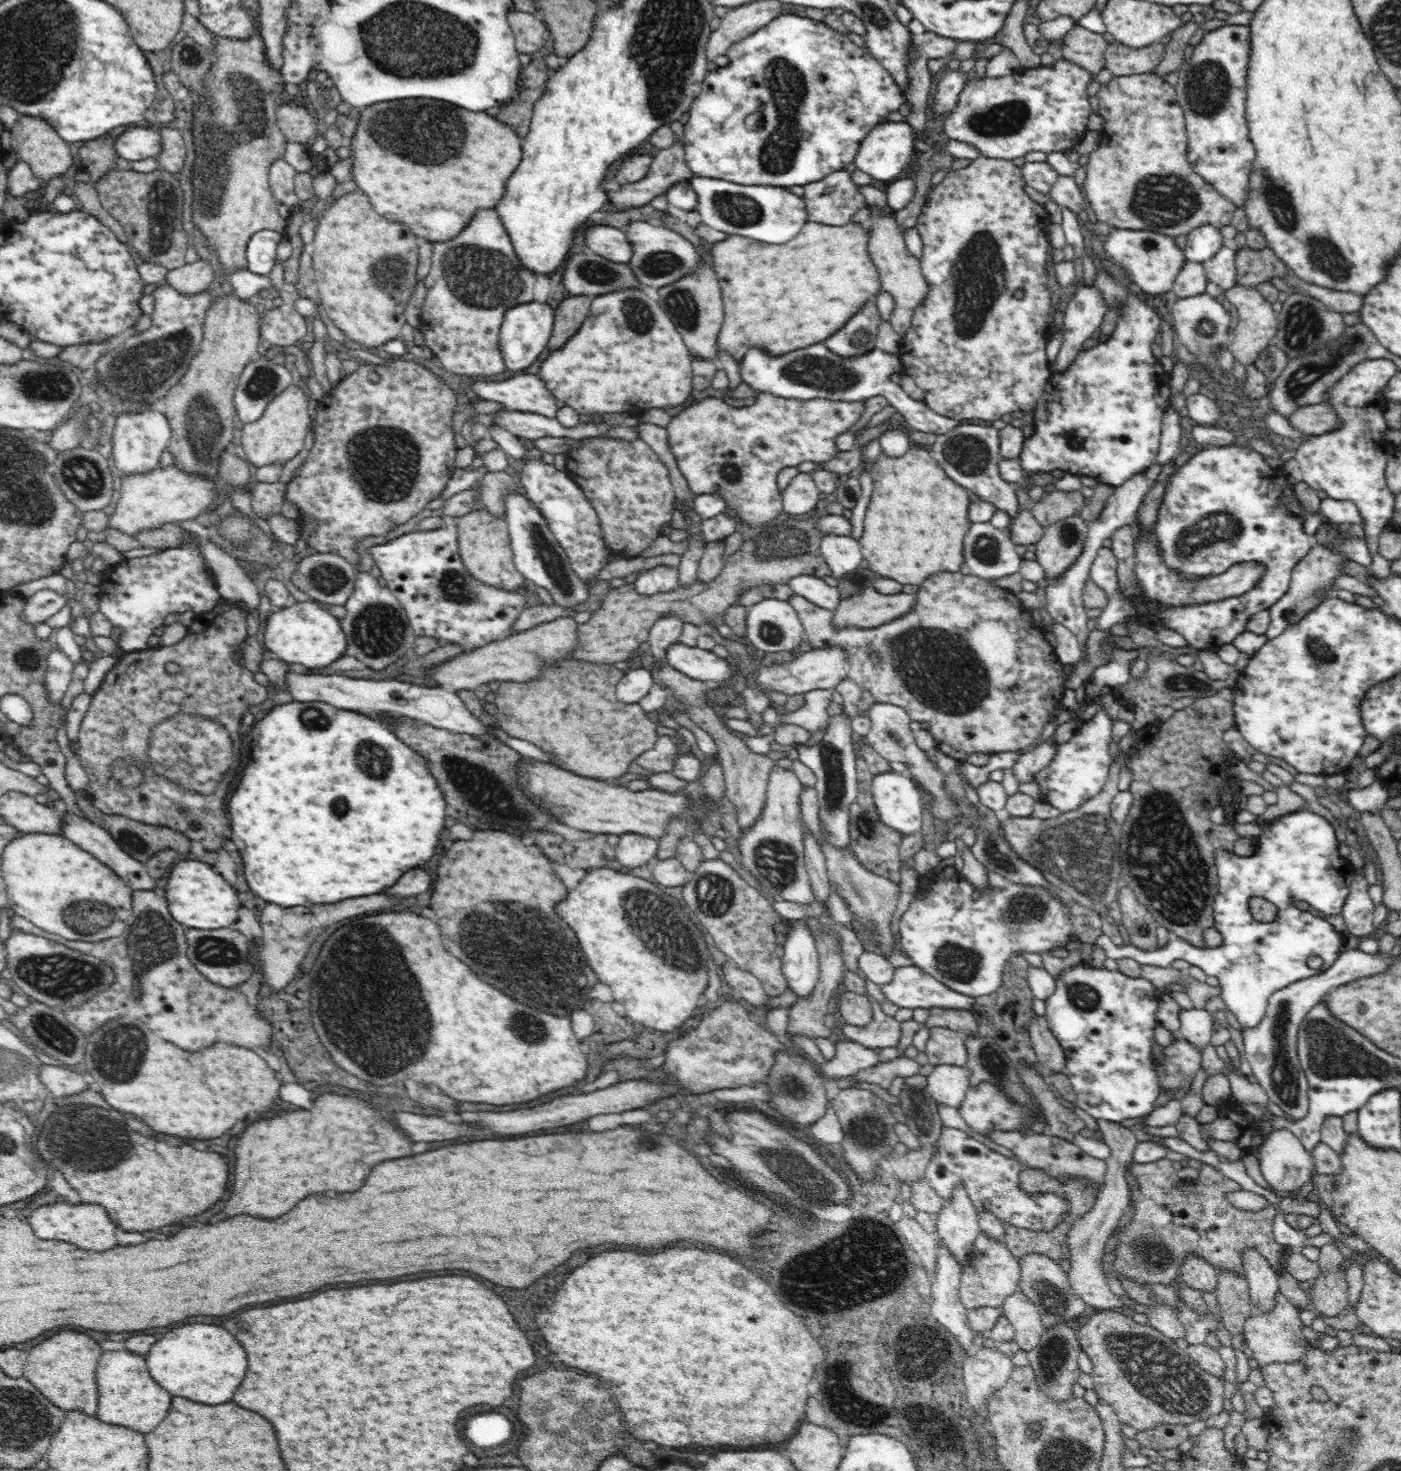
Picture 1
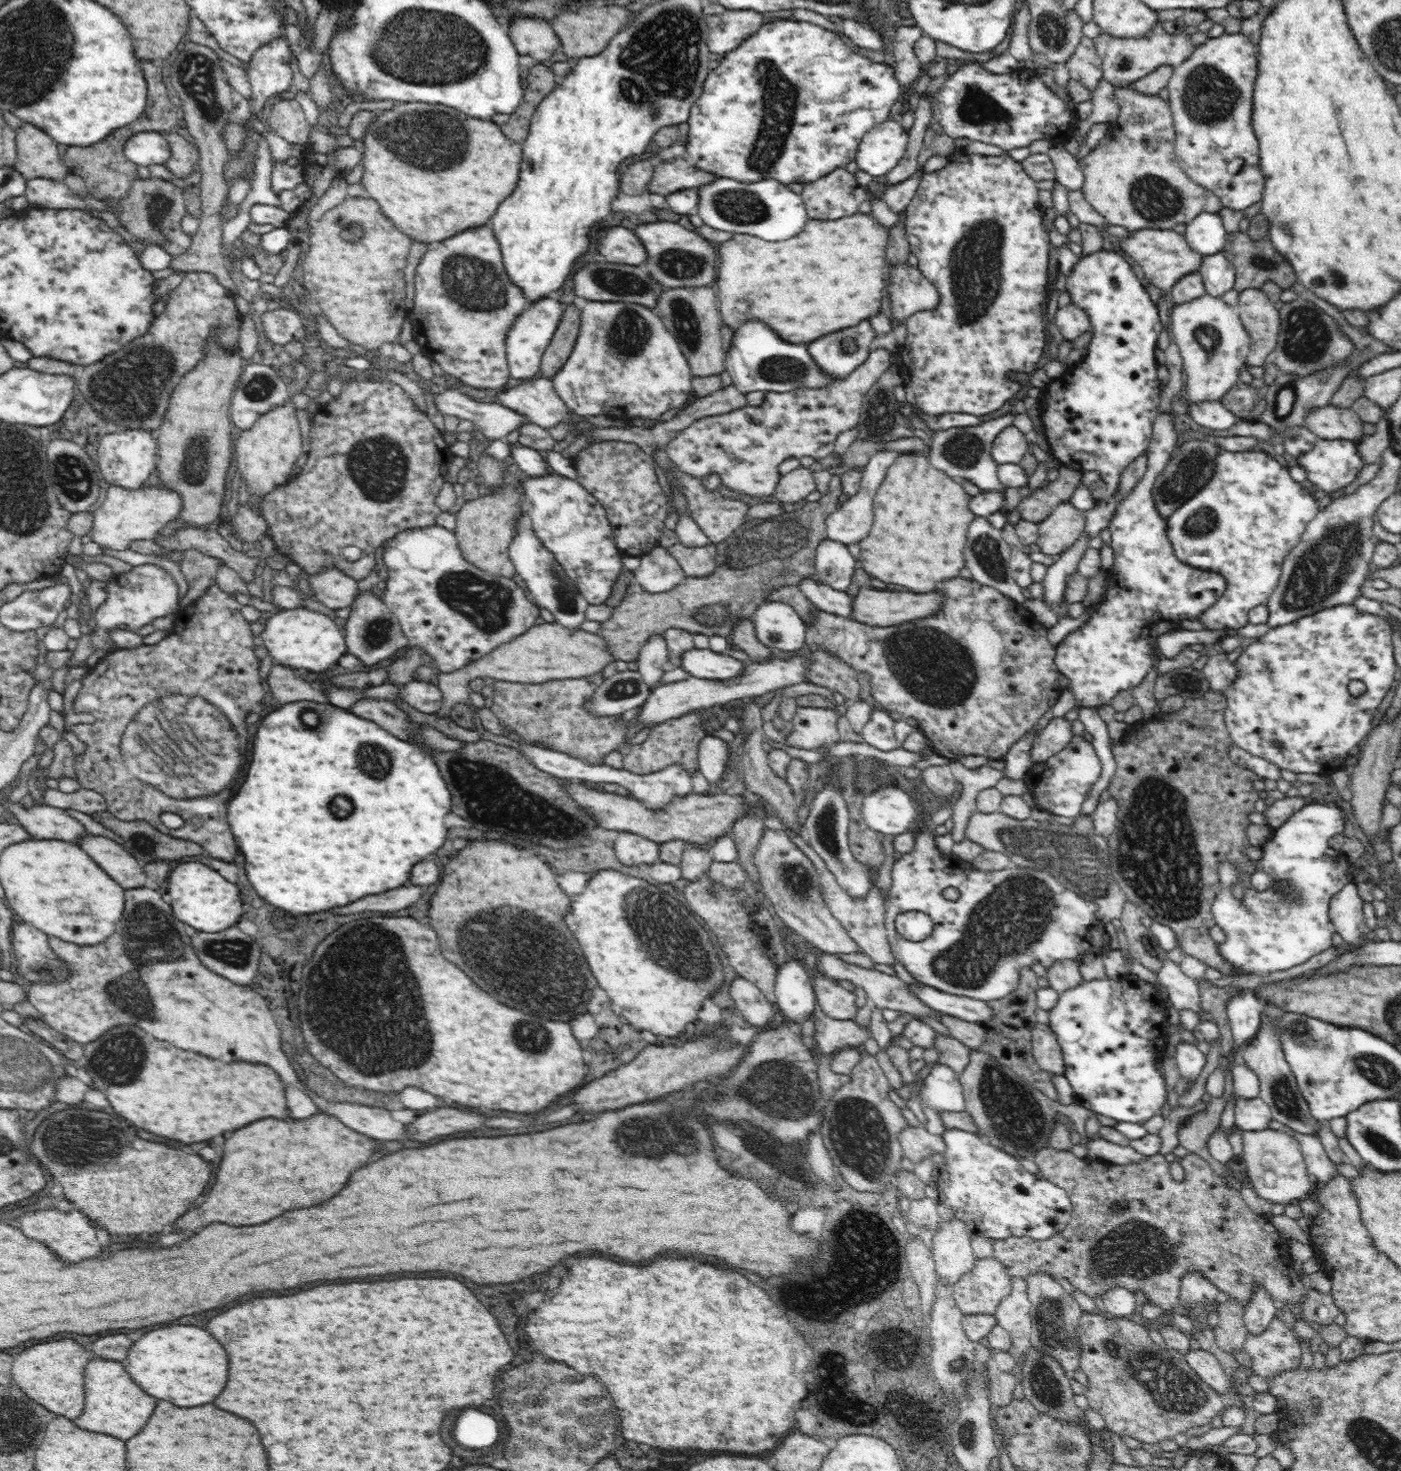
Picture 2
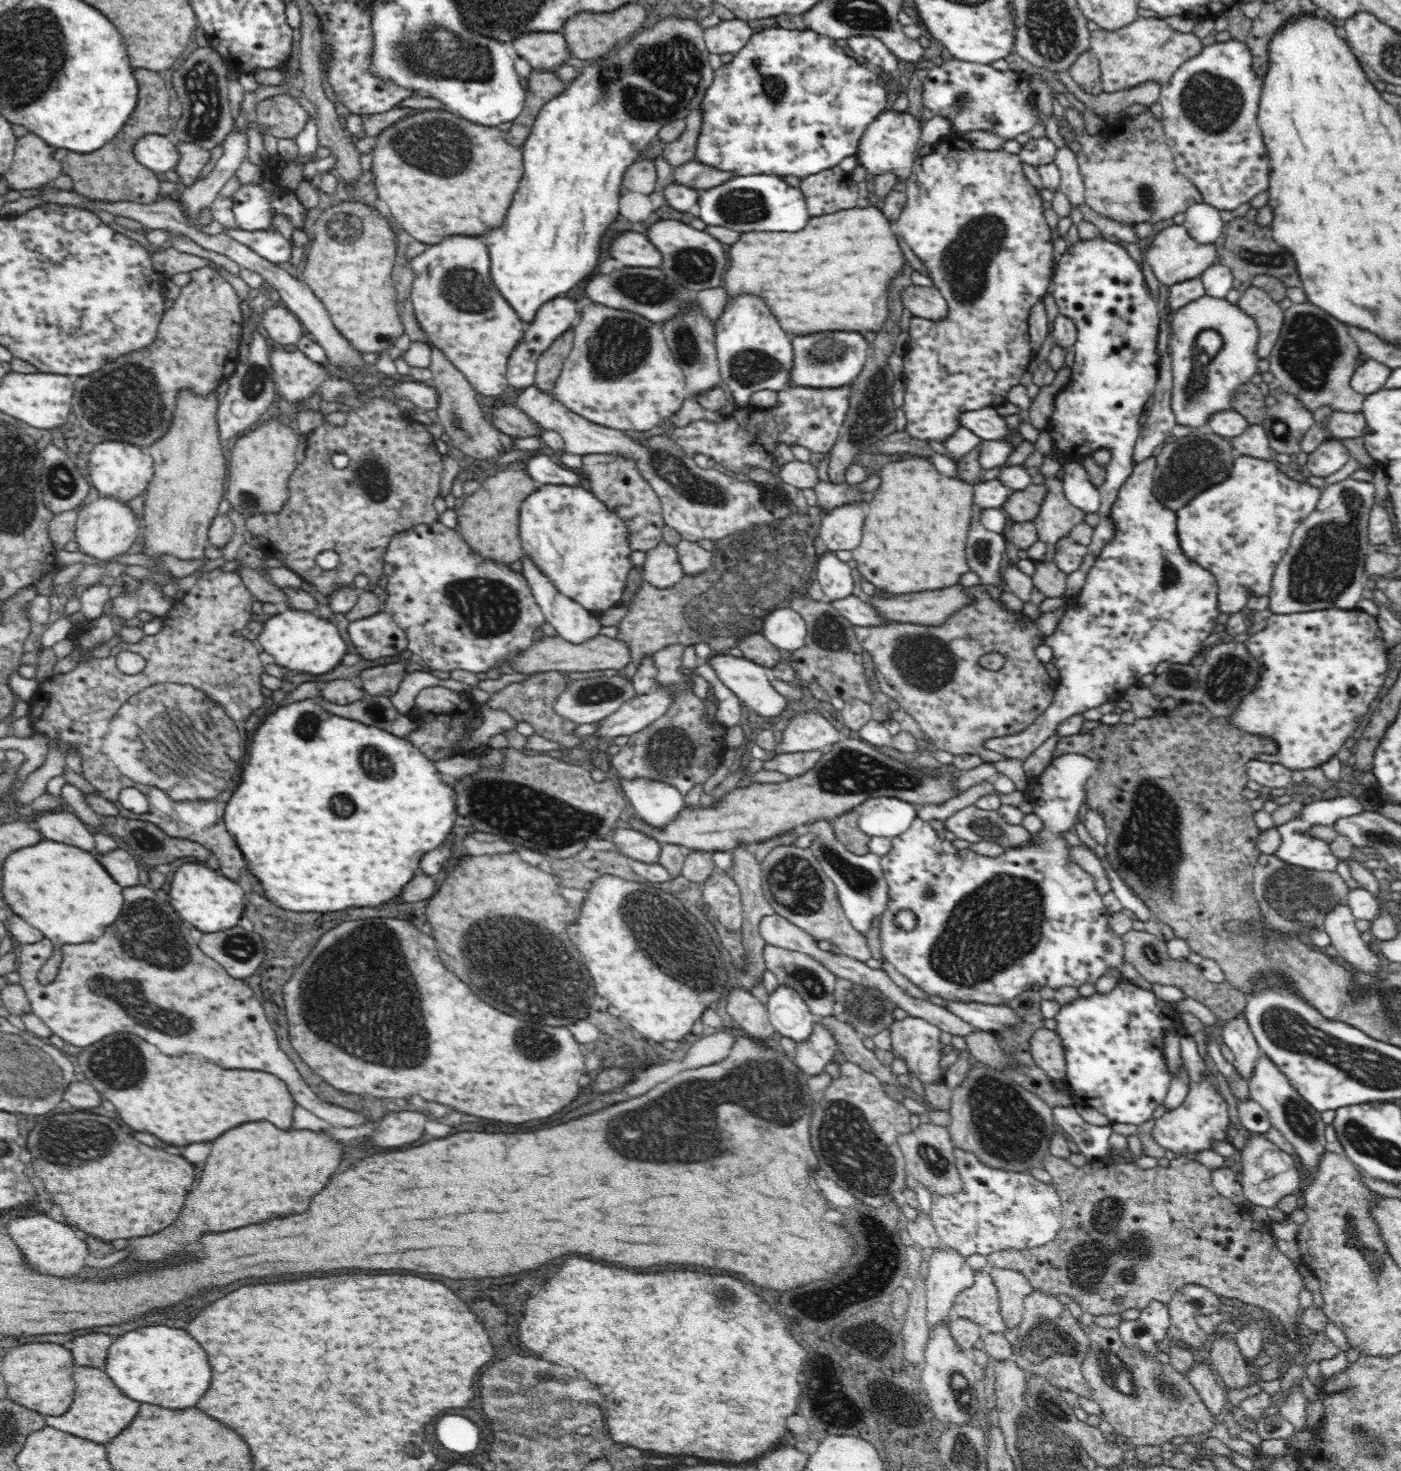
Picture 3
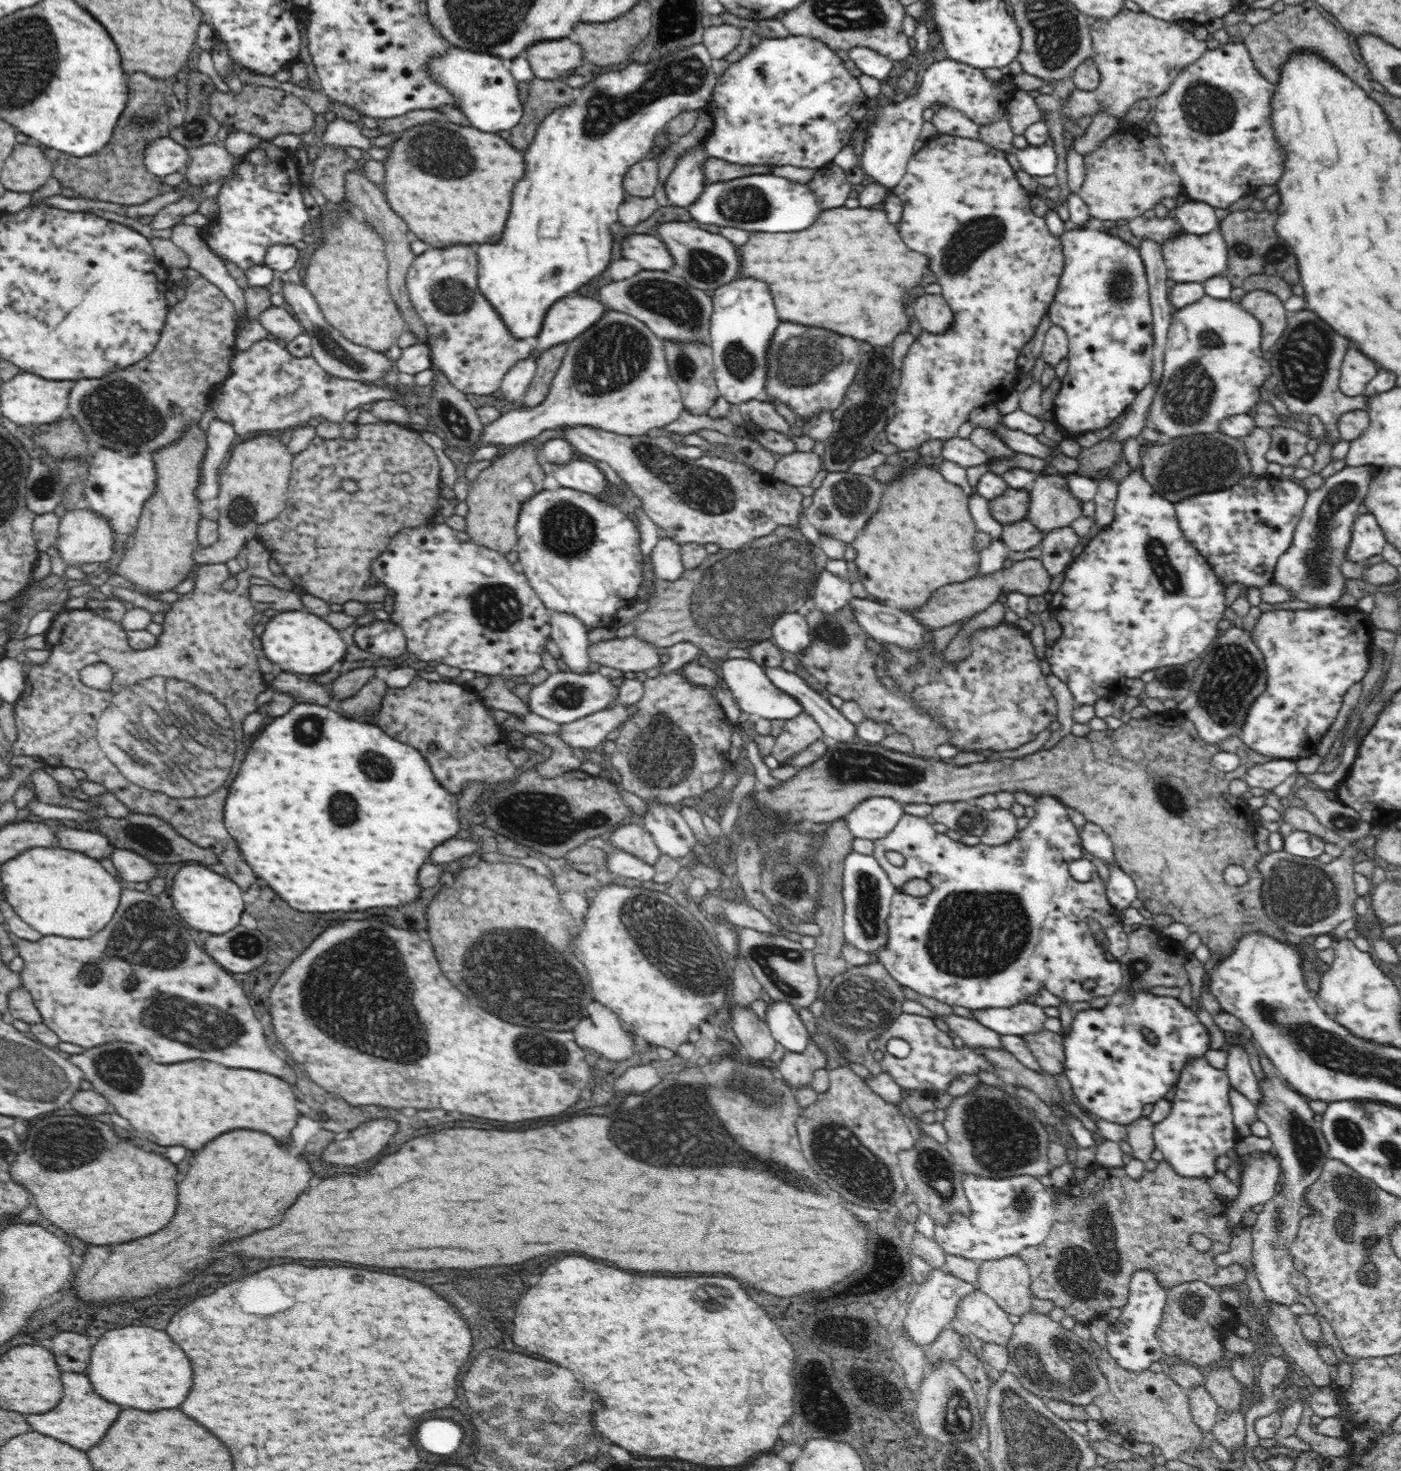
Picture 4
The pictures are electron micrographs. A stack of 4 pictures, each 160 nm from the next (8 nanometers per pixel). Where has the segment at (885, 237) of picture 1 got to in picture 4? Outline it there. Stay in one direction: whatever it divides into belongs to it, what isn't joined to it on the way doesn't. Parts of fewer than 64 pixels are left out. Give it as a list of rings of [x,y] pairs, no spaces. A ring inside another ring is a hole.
[[[926,294],[918,298],[918,308],[914,312],[920,326],[932,335],[940,335],[950,330],[953,324],[952,310],[947,300],[936,294]]]

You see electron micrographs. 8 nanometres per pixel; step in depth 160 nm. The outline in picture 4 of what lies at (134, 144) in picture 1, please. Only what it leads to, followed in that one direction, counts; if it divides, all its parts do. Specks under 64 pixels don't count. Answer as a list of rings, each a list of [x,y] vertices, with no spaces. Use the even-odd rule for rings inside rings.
[[[169,136],[151,140],[143,154],[145,168],[162,179],[169,174],[181,172],[187,160],[187,148]]]

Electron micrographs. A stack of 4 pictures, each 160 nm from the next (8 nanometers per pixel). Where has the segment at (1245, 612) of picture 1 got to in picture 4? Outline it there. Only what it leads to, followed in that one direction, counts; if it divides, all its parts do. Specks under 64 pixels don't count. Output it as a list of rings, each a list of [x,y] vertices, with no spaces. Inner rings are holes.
[[[1248,473],[1239,483],[1221,491],[1197,494],[1174,503],[1177,521],[1186,540],[1194,544],[1210,567],[1218,574],[1222,585],[1240,583],[1246,587],[1262,589],[1273,585],[1273,575],[1279,557],[1292,546],[1295,526],[1298,524],[1308,493],[1301,482],[1266,475]]]

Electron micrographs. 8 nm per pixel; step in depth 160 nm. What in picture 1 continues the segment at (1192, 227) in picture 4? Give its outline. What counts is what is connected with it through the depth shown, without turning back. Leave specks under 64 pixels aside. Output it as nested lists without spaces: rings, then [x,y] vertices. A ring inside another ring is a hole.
[[[1202,224],[1187,234],[1185,258],[1202,263],[1212,258],[1222,248],[1220,229],[1211,224]]]

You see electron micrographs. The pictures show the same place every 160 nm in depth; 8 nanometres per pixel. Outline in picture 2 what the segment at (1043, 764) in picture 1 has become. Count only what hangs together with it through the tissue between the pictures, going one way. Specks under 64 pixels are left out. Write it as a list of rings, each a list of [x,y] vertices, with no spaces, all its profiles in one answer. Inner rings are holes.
[[[1064,717],[1052,718],[1035,738],[1029,754],[1030,758],[1034,764],[1048,760],[1050,756],[1066,748],[1073,736],[1070,721]]]

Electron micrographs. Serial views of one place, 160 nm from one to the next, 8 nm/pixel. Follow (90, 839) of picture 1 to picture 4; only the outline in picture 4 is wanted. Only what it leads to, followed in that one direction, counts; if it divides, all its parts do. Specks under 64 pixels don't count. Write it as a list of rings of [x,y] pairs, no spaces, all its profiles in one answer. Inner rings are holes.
[[[114,848],[111,856],[116,872],[124,883],[149,882],[160,874],[160,869],[158,867],[156,869],[156,865],[135,852]]]

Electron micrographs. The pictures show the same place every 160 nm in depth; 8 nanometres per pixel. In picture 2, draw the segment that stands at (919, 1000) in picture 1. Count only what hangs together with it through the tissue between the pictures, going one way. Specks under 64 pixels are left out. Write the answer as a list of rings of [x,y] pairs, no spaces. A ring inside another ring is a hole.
[[[922,983],[912,984],[909,989],[922,1002],[926,1003],[930,1008],[934,1008],[934,1011],[941,1012],[942,1015],[949,1015],[950,1017],[960,1018],[962,1021],[974,1022],[979,1025],[984,1025],[991,1018],[994,1018],[994,1011],[990,1009],[987,1002],[943,993]]]

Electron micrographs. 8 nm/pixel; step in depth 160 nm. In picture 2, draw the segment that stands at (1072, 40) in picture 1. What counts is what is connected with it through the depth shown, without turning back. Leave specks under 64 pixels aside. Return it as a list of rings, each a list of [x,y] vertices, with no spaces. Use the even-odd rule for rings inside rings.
[[[1084,35],[1065,66],[1070,72],[1070,79],[1080,81],[1093,95],[1103,79],[1102,62],[1097,54],[1094,39]]]

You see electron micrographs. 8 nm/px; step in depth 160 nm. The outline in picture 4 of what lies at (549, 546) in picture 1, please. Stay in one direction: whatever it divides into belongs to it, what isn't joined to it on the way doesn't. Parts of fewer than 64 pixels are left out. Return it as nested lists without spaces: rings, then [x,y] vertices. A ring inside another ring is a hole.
[[[551,613],[551,638],[558,645],[561,658],[570,672],[586,676],[590,674],[588,656],[588,629],[578,617],[564,613]]]

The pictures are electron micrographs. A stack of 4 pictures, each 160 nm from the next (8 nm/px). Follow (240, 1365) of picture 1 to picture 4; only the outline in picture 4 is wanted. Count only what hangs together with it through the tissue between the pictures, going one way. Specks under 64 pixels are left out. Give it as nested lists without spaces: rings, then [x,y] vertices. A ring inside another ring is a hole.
[[[126,1326],[100,1336],[92,1350],[88,1378],[96,1392],[118,1406],[138,1410],[176,1408],[186,1400],[194,1372],[186,1354],[166,1338],[166,1332],[146,1326]]]

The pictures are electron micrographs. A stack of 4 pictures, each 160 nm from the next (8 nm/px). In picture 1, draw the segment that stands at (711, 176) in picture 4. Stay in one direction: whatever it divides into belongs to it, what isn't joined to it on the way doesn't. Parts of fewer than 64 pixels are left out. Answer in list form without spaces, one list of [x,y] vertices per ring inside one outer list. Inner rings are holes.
[[[676,140],[676,142],[667,149],[660,149],[657,155],[653,158],[650,165],[648,174],[642,180],[633,182],[632,184],[626,184],[620,186],[620,190],[610,190],[608,192],[609,203],[606,209],[610,211],[628,210],[628,208],[638,208],[644,206],[654,200],[656,196],[666,194],[672,186],[677,185],[678,182],[686,182],[694,176],[690,167],[684,159],[683,143]]]

